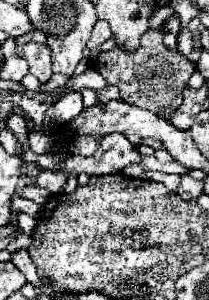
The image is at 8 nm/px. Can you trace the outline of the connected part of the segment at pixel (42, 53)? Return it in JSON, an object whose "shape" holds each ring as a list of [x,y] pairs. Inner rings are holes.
{"shape":[[[24,43],[16,47],[16,55],[28,64],[29,73],[36,75],[40,83],[48,83],[52,77],[50,69],[50,47],[44,43]]]}

